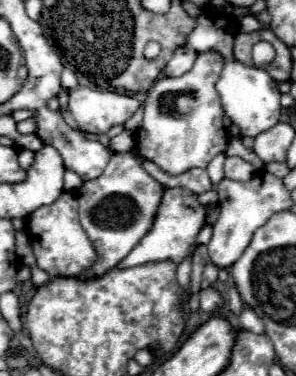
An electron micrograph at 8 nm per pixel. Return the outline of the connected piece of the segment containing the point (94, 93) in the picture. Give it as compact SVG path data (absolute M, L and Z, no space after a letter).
M79 76L78 89L68 93L68 109L78 121L80 129L90 133L106 133L112 125L126 123L140 101L132 93L122 93L114 89L100 89L96 85L85 85L86 76Z

